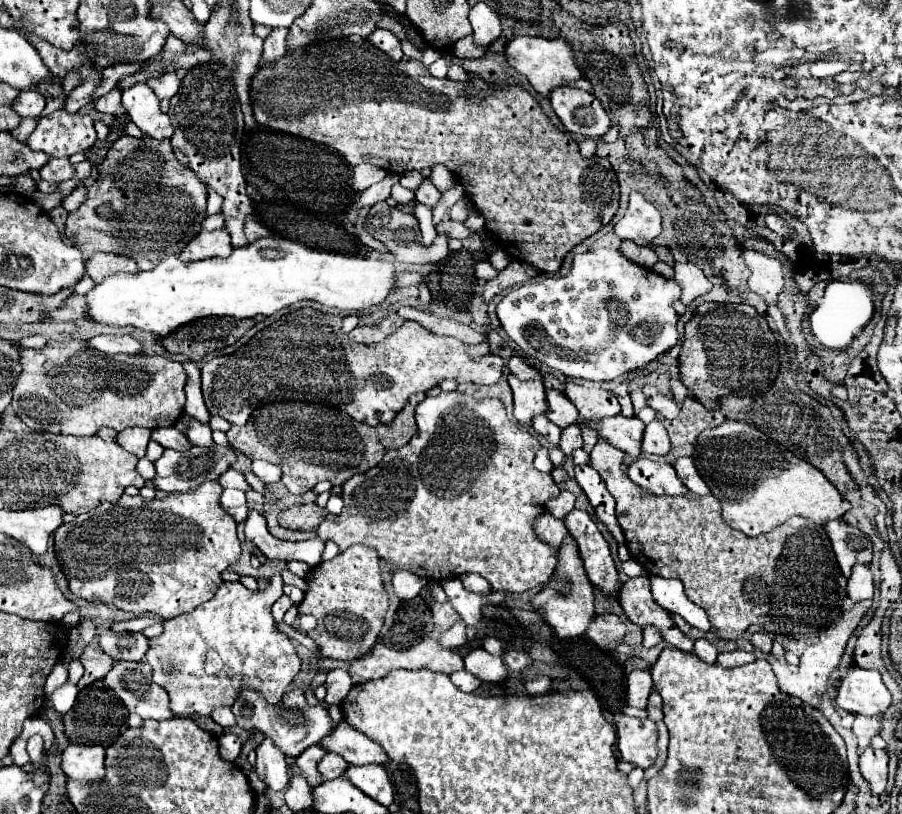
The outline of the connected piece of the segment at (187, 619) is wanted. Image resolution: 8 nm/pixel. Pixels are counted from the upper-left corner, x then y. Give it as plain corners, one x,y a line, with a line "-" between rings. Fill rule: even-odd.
277,569
269,579
265,591
253,593
245,589
241,583
223,583
213,599
205,605
199,605
195,611
179,615
163,623
165,631
159,637
150,639
149,651
145,655
147,663
153,667
153,681
159,683
171,697
171,711
177,717
187,717
191,713
199,713
209,717
217,705
233,705
241,685
249,685
255,691
263,693
269,703
279,703
289,689
289,683
299,671
299,657
287,639
287,635
279,633
275,621
271,617
271,605
283,595
283,579

